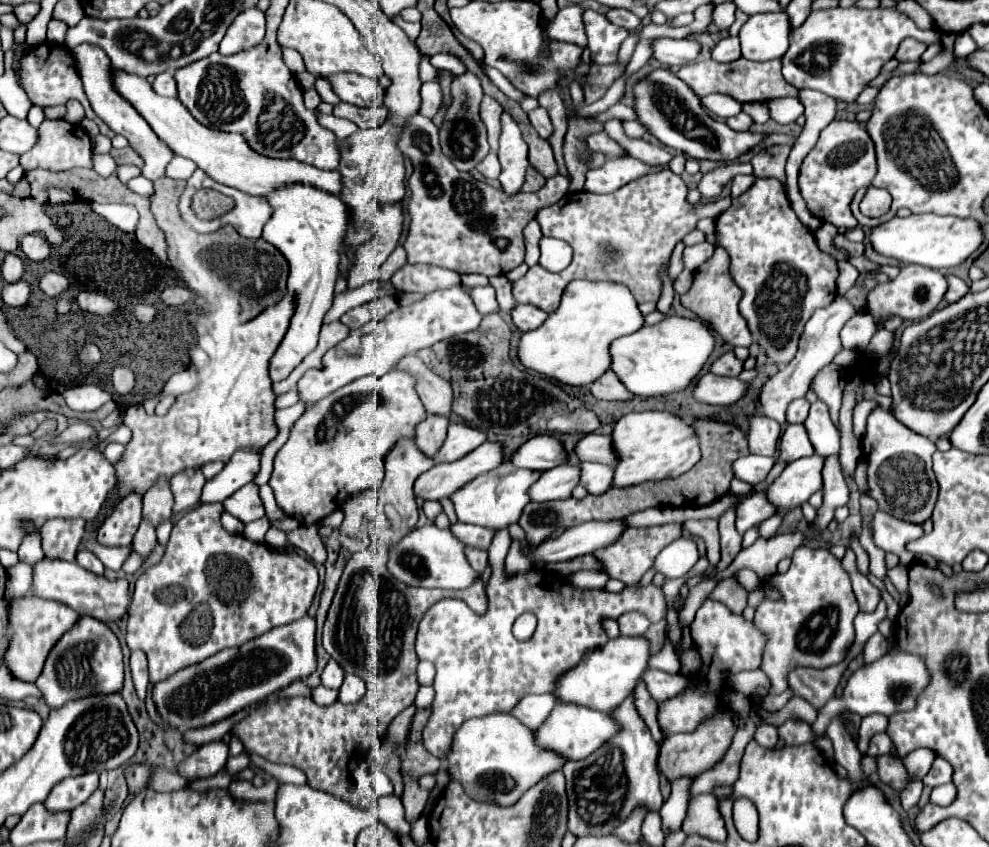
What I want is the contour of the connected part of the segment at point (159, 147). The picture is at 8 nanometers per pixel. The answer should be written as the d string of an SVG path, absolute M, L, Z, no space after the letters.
M80 44L74 48L74 60L76 60L76 68L80 72L86 96L90 100L90 106L94 108L94 112L110 126L110 130L114 130L116 134L122 134L124 138L128 138L130 146L142 156L144 160L144 168L142 168L142 176L146 176L148 180L158 180L164 176L164 168L166 164L174 158L174 152L154 134L154 130L148 126L148 122L132 108L130 102L126 102L124 98L120 98L120 94L114 90L110 74L112 74L112 66L108 56L104 56L104 50L100 46L94 44Z

